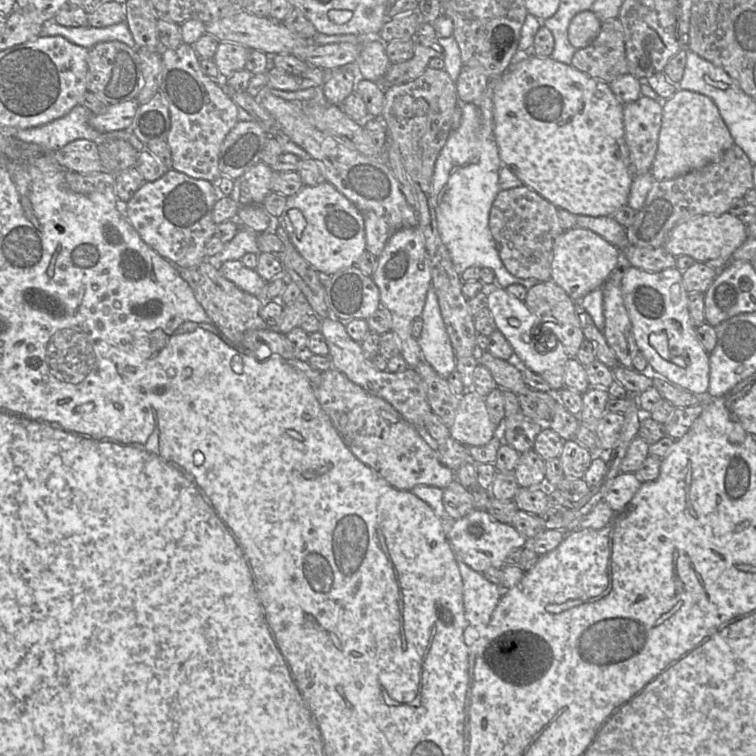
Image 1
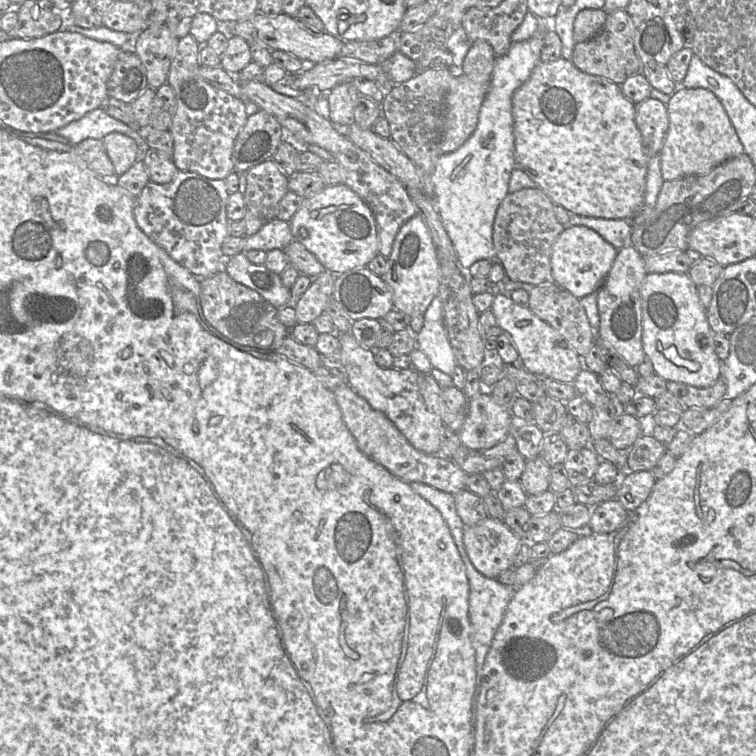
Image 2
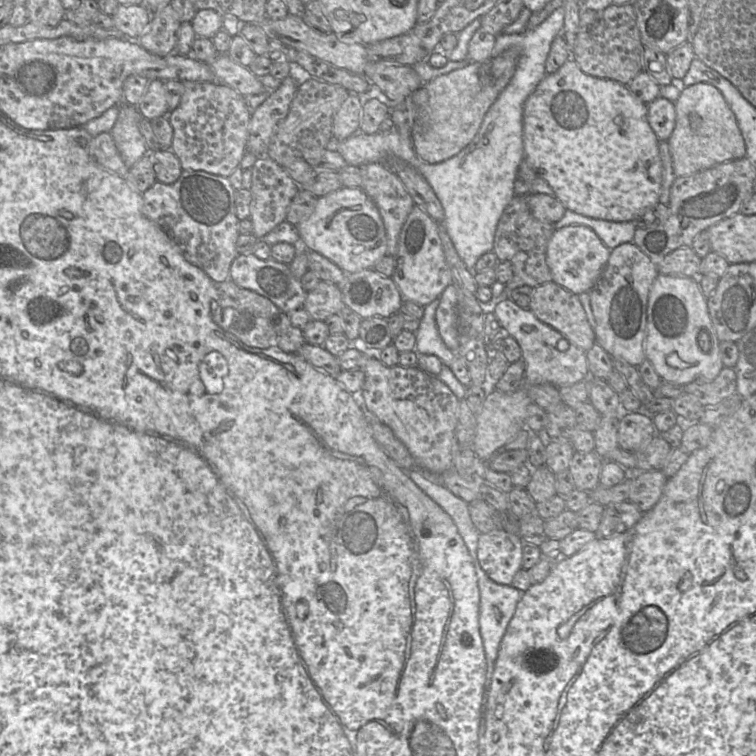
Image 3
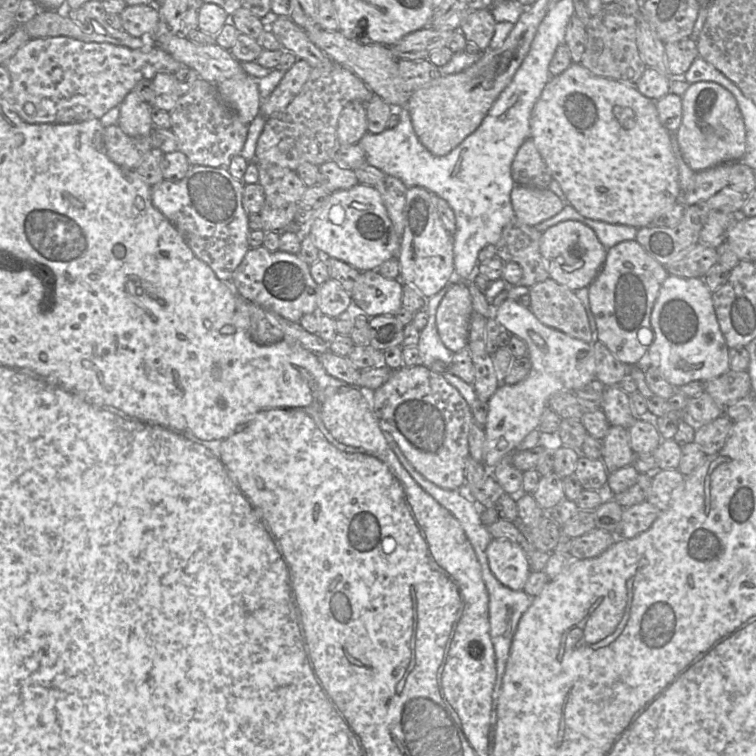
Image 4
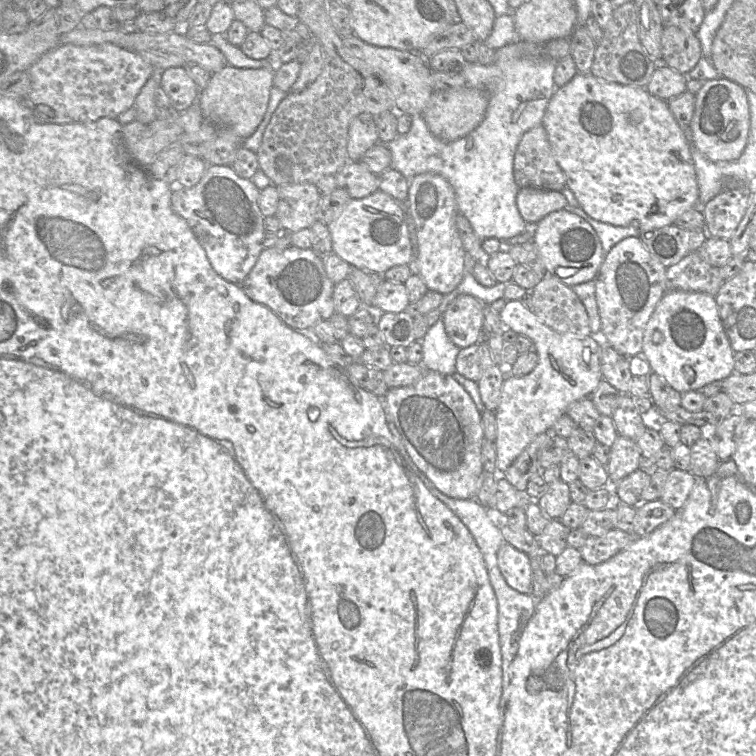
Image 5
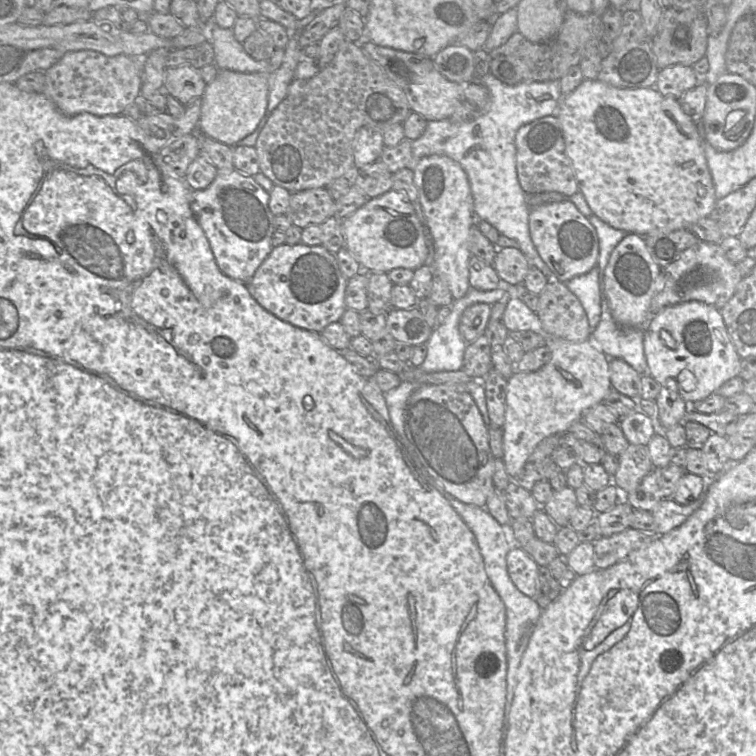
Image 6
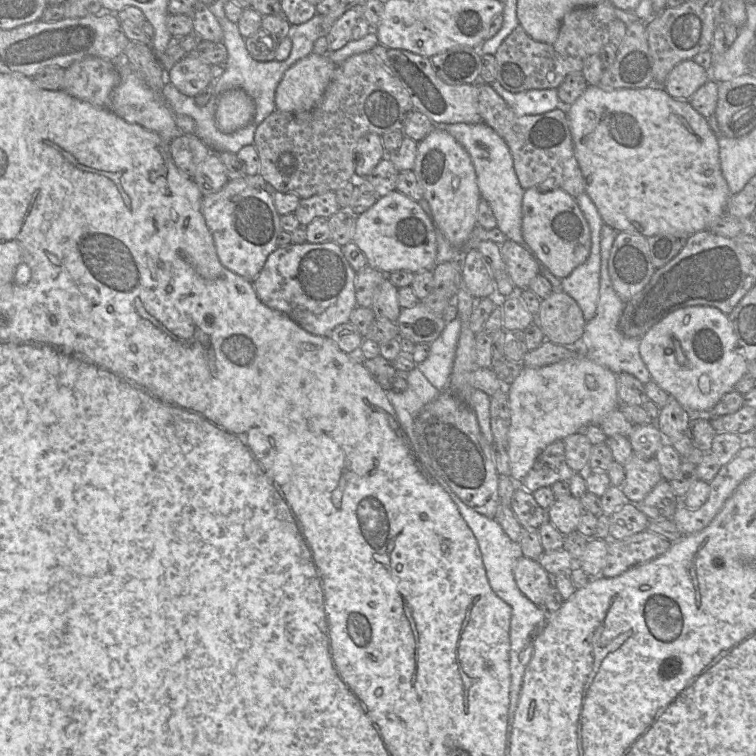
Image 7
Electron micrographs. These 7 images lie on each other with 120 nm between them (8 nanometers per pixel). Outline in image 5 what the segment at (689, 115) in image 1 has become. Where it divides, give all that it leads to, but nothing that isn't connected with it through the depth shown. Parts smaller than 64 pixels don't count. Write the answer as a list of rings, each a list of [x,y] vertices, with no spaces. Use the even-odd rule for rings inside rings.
[[[725,77],[708,80],[695,94],[690,123],[692,140],[698,150],[715,162],[735,161],[743,153],[750,130],[750,109],[746,90]]]

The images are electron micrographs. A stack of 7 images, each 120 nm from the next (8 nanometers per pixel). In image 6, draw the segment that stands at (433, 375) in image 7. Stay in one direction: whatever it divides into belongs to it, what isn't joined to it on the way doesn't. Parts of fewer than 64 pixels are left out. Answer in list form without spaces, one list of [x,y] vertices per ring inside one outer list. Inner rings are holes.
[[[502,285],[491,291],[480,291],[470,287],[462,298],[453,301],[451,313],[445,322],[433,328],[425,343],[426,358],[418,367],[427,373],[461,370],[467,345],[459,332],[459,321],[463,311],[476,303],[493,305],[506,300],[506,286]]]

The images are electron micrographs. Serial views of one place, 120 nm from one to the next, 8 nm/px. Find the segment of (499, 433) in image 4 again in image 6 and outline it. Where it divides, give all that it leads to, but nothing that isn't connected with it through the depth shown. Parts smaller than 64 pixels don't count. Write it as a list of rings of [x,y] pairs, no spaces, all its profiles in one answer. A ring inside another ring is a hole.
[[[507,298],[506,308],[502,322],[509,331],[533,331],[544,339],[551,351],[551,359],[543,367],[535,372],[515,372],[508,379],[506,412],[503,430],[503,462],[510,478],[515,477],[524,467],[528,457],[533,453],[536,446],[545,438],[565,433],[571,425],[582,416],[586,410],[603,401],[612,389],[608,358],[591,340],[583,342],[571,342],[555,337],[546,332],[536,312],[519,298]]]

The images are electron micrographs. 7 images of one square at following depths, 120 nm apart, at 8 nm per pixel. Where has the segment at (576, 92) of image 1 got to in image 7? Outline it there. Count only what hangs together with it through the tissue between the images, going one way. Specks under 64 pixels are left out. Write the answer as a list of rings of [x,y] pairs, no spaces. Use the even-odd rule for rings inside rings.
[[[651,84],[646,88],[616,90],[605,89],[600,85],[588,85],[583,94],[572,105],[566,107],[575,156],[586,182],[585,193],[597,207],[604,223],[616,231],[641,234],[645,237],[673,233],[687,233],[692,235],[708,229],[717,218],[723,213],[726,213],[726,205],[731,193],[721,171],[717,138],[710,128],[707,118],[698,113],[688,100],[671,97],[664,87],[659,85]]]

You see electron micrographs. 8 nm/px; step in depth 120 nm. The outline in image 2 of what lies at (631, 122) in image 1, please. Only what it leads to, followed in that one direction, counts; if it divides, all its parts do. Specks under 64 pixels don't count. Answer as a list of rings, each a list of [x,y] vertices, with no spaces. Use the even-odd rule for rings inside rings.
[[[654,98],[636,104],[635,122],[647,155],[660,154],[669,127],[666,104]]]

